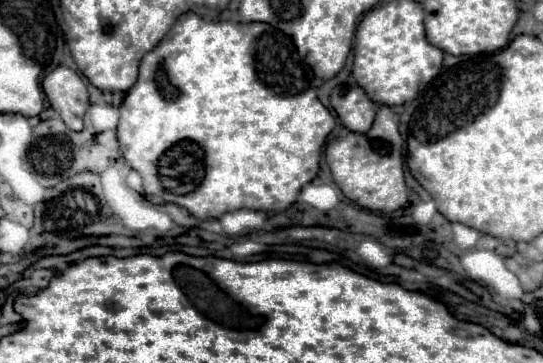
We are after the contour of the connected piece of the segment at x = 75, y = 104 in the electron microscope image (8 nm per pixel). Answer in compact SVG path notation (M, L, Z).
M57 67L43 79L43 91L53 111L67 123L69 129L83 129L83 115L89 107L87 87L81 77L69 67Z

